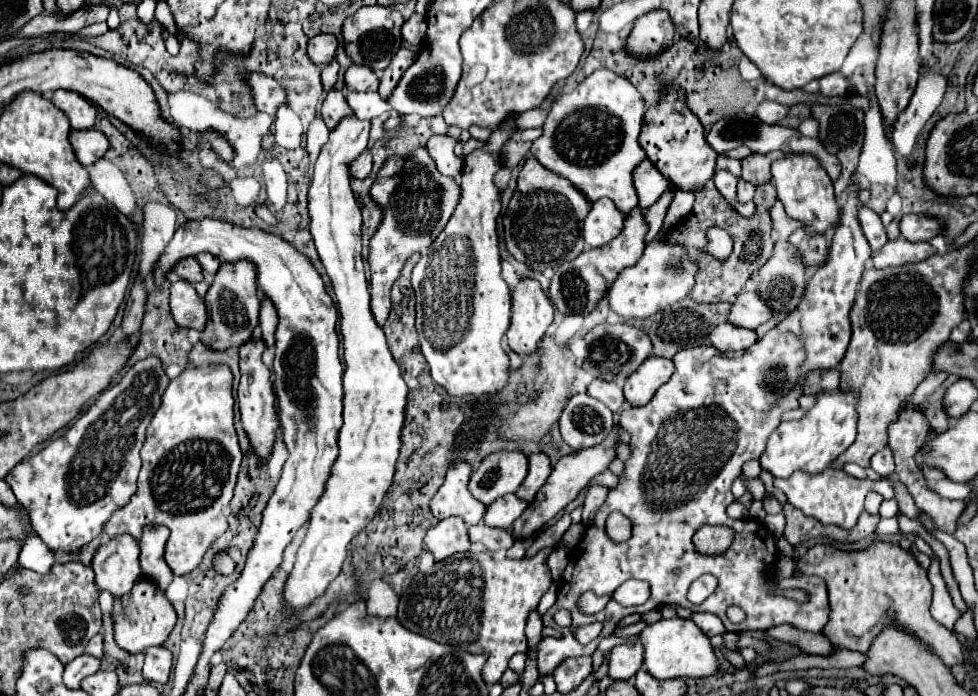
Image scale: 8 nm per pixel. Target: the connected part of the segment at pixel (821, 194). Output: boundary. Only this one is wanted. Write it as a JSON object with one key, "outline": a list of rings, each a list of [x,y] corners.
{"outline":[[[787,154],[781,160],[775,160],[771,164],[771,182],[777,188],[777,198],[783,202],[785,212],[803,222],[803,228],[807,234],[825,234],[831,228],[837,228],[839,224],[839,206],[835,202],[833,194],[833,182],[827,176],[827,172],[821,168],[817,158],[799,156],[799,154]]]}

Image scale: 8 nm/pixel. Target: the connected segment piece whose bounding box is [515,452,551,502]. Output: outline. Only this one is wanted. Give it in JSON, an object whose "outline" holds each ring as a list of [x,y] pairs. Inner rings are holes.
{"outline":[[[533,452],[527,458],[529,458],[529,474],[523,480],[523,484],[519,486],[519,490],[515,492],[515,496],[525,502],[533,502],[535,494],[539,492],[539,488],[545,484],[545,480],[551,474],[551,462],[549,462],[547,454],[543,454],[543,452]]]}

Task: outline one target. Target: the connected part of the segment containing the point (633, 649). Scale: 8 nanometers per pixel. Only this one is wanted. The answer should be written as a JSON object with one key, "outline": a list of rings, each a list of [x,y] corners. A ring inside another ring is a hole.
{"outline":[[[639,642],[611,648],[609,676],[613,680],[629,680],[641,666],[643,666],[643,646]]]}

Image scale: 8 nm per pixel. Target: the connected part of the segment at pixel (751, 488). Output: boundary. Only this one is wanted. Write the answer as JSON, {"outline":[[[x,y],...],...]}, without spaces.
{"outline":[[[741,475],[741,478],[743,478],[743,481],[745,482],[747,491],[751,493],[754,499],[762,500],[762,498],[765,497],[765,487],[759,477],[745,478],[745,476]]]}

